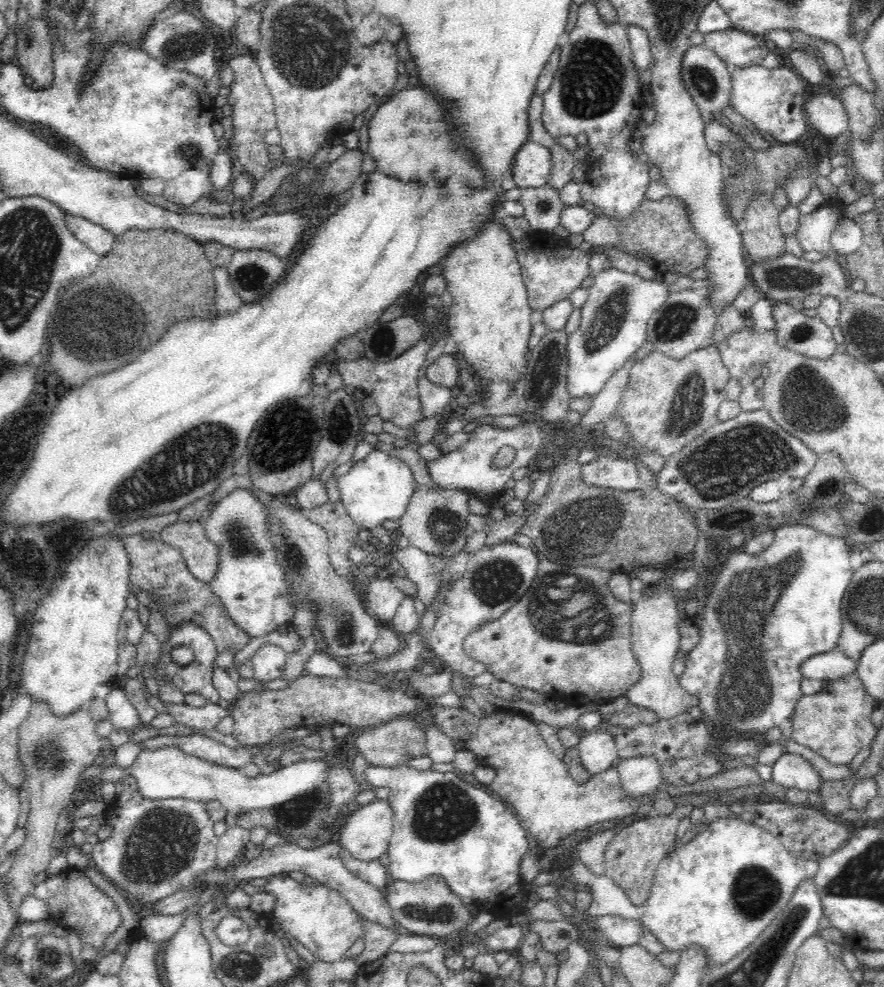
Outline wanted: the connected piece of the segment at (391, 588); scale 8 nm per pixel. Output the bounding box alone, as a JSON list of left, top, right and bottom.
[365,571,405,624]

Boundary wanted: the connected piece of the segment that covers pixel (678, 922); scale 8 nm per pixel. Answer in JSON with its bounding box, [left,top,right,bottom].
[570,816,819,967]

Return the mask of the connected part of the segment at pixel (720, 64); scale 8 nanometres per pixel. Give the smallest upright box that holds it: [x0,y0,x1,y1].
[683,44,735,122]

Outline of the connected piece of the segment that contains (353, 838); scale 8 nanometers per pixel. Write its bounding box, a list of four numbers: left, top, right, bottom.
[338,799,394,862]

